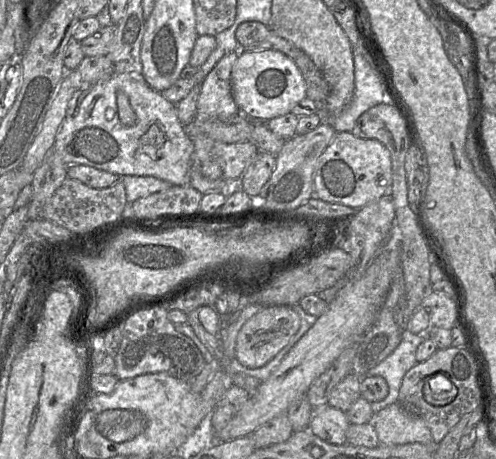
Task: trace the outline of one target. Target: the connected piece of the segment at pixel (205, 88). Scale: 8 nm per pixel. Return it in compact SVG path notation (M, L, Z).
M226 53L208 73L199 95L196 119L228 121L239 111L231 90L231 71L238 56Z

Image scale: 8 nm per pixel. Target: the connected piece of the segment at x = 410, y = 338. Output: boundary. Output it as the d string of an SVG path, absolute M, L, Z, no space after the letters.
M407 329L403 333L398 347L369 371L367 376L381 376L389 387L388 395L384 400L371 403L373 412L378 412L388 405L398 402L403 377L418 363L415 356L416 350L425 341L425 337L427 335L418 335Z

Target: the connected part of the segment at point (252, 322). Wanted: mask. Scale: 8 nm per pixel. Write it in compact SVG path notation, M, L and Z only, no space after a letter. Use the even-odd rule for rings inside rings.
M289 305L265 306L244 323L236 344L236 358L248 368L260 368L272 360L297 333L301 319Z

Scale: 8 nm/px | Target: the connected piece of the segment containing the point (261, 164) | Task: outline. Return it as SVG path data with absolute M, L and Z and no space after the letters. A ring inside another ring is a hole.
M259 151L241 176L241 189L252 198L257 198L275 167L275 156L268 152Z

